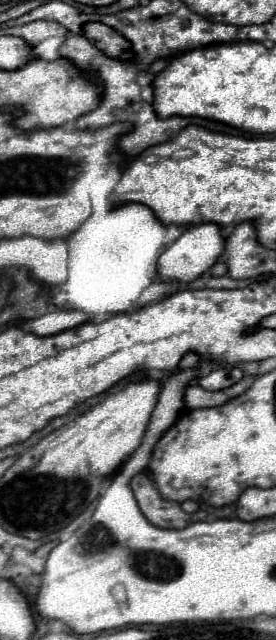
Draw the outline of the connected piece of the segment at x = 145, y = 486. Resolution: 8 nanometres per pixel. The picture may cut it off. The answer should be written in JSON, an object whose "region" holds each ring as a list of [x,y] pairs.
{"region":[[[138,473],[132,479],[132,491],[138,499],[138,507],[140,511],[146,515],[146,519],[150,523],[154,523],[156,527],[162,529],[184,529],[193,521],[204,521],[207,513],[198,510],[196,513],[184,513],[180,503],[172,503],[160,497],[160,493],[156,491],[156,485],[152,483],[152,479],[148,477],[148,473]]]}

